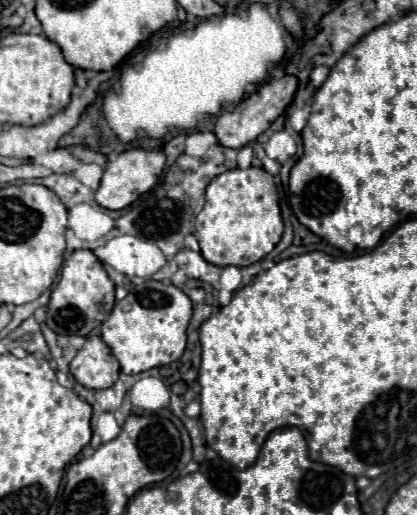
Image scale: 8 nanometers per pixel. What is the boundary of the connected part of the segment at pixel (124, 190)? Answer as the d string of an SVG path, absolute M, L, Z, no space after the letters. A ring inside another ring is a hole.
M128 149L116 155L116 159L108 161L100 187L96 189L96 203L104 209L124 209L132 201L136 201L142 193L150 191L162 175L166 163L164 151L146 151L146 149Z

